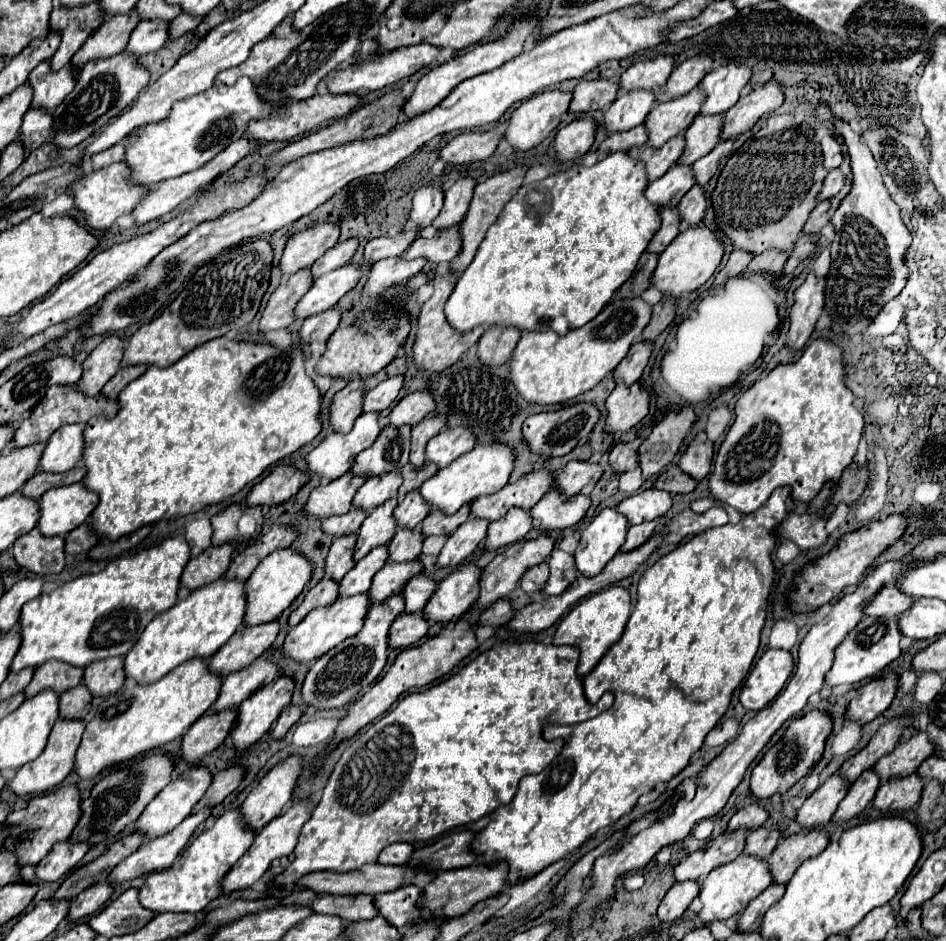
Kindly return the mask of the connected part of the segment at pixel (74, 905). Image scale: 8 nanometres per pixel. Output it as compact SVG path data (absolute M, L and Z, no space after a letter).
M109 880L101 882L101 884L93 884L91 888L83 890L73 902L71 902L71 910L69 910L69 920L77 920L83 916L91 916L95 914L113 894L113 884Z

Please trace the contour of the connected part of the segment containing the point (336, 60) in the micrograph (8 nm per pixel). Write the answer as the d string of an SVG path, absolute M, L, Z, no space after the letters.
M349 2L347 6L339 6L317 18L301 32L293 30L293 18L287 16L287 20L283 20L267 40L251 48L251 56L241 66L219 72L217 80L223 84L235 84L239 76L247 76L255 84L259 96L263 96L263 100L271 100L271 104L279 104L279 100L293 102L311 98L315 94L315 86L329 72L355 56L357 44L361 42L359 30L365 20L367 8L363 2Z

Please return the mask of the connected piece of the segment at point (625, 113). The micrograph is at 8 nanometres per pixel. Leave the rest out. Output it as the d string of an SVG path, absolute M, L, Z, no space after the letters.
M631 90L619 96L605 112L605 128L609 132L623 132L645 122L655 104L653 90Z

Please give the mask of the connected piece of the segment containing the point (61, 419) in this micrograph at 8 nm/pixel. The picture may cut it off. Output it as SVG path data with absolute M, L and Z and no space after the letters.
M71 384L71 386L51 386L45 394L45 398L35 406L35 410L31 412L31 416L27 420L21 422L21 426L17 428L15 432L15 446L17 448L23 448L23 446L29 446L29 444L37 444L37 442L47 442L49 436L65 426L65 424L79 424L79 422L89 422L93 416L109 416L113 418L115 412L117 412L117 400L109 400L105 396L85 396L85 392L81 392L81 388L77 384Z

